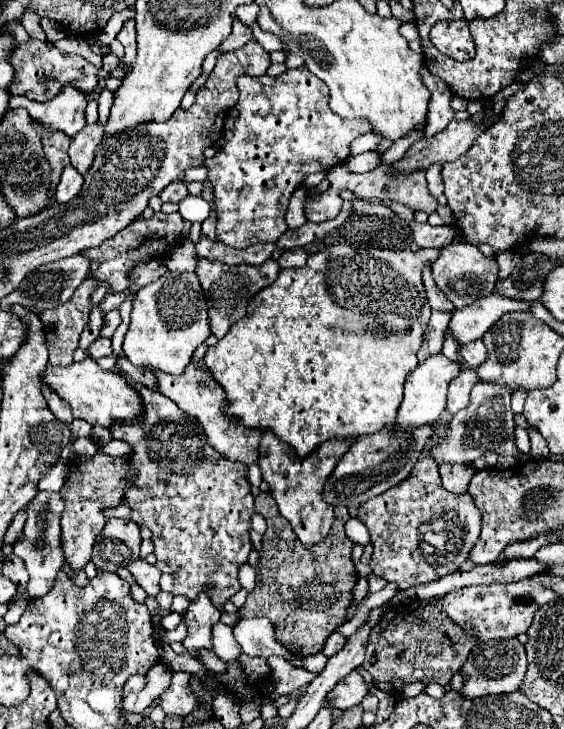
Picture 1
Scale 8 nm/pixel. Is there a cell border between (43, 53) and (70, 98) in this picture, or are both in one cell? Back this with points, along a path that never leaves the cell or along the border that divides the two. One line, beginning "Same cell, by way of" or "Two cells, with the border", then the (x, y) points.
Two cells, with the border (41, 103), (51, 101), (67, 86), (74, 86), (76, 89), (82, 90), (82, 93), (85, 93), (87, 96)

